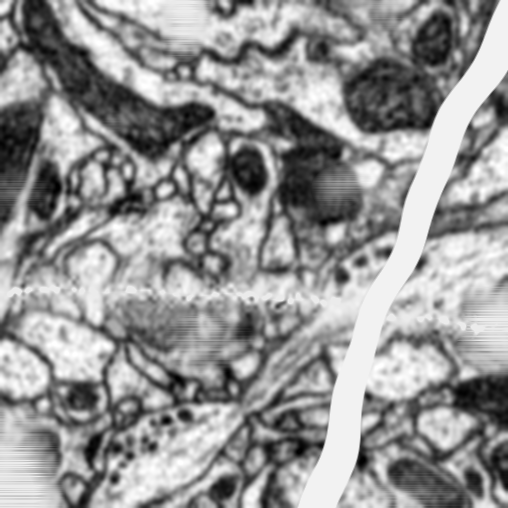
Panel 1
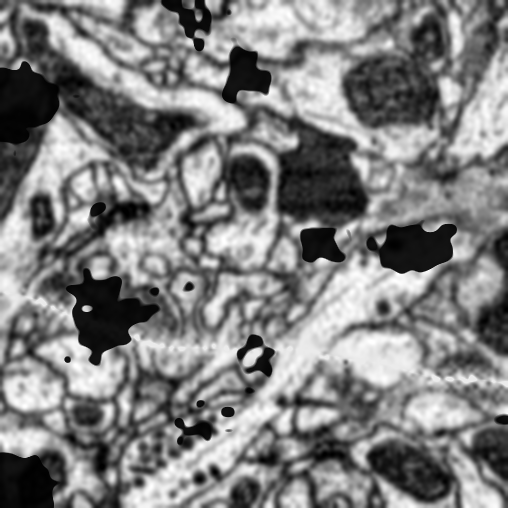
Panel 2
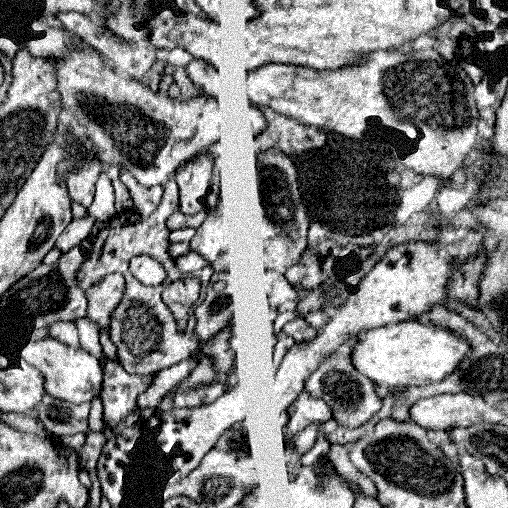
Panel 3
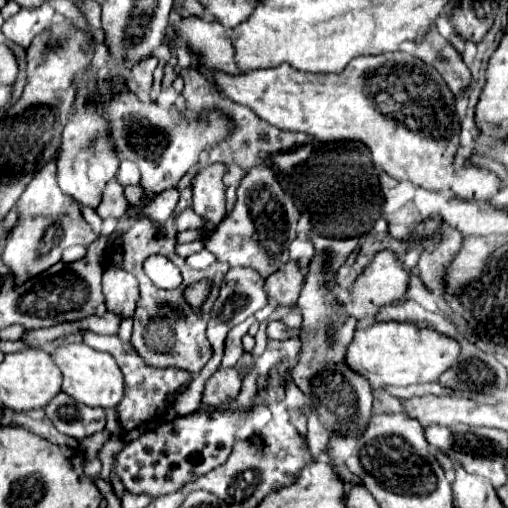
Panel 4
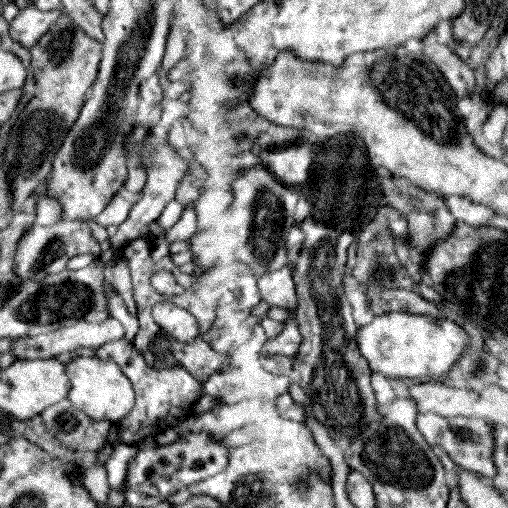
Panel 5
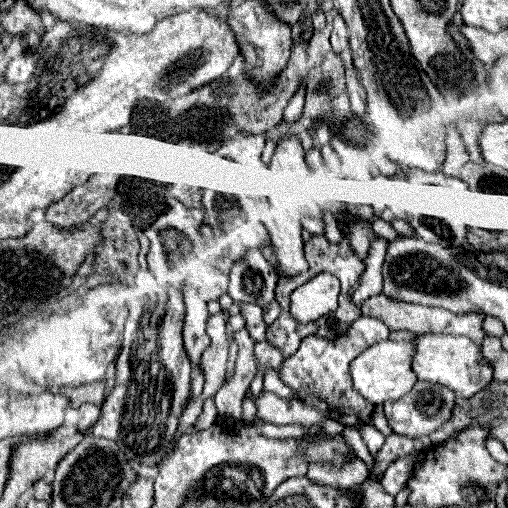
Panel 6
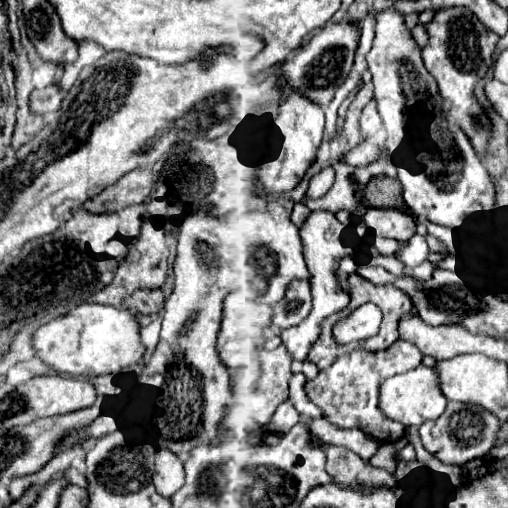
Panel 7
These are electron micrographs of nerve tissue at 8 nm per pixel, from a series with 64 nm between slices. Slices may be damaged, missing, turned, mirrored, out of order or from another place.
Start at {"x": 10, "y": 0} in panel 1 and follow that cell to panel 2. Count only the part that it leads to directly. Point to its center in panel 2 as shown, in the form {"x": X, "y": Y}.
{"x": 1, "y": 17}

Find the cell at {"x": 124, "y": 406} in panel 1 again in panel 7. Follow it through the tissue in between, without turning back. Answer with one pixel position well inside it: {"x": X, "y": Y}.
{"x": 349, "y": 393}

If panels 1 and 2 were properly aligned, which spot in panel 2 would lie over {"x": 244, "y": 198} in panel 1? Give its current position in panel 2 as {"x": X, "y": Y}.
{"x": 247, "y": 199}

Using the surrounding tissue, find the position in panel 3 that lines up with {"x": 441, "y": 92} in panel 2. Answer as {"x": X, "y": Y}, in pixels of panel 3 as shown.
{"x": 476, "y": 93}

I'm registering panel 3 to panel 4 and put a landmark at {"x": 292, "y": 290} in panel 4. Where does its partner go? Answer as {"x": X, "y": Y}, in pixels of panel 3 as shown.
{"x": 307, "y": 289}

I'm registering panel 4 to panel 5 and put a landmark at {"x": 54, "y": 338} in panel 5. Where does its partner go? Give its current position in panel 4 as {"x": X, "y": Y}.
{"x": 52, "y": 330}

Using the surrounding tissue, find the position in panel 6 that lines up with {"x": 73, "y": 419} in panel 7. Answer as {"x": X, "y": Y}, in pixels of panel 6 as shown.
{"x": 39, "y": 436}

